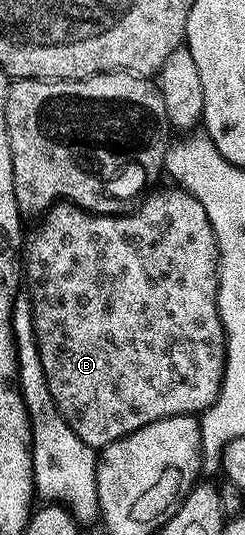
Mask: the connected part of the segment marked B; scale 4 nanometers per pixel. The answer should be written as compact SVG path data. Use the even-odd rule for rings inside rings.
M155 190L147 194L129 215L93 215L73 203L56 203L41 216L39 223L42 224L35 229L31 239L29 236L24 247L24 283L30 286L28 298L34 311L34 336L38 342L40 365L44 365L46 384L56 401L58 412L64 421L68 421L76 437L95 449L107 447L112 441L131 435L136 429L157 419L201 413L212 406L222 388L222 375L226 372L226 334L218 312L216 233L208 221L208 213L204 213L204 205L186 191L173 190Z

